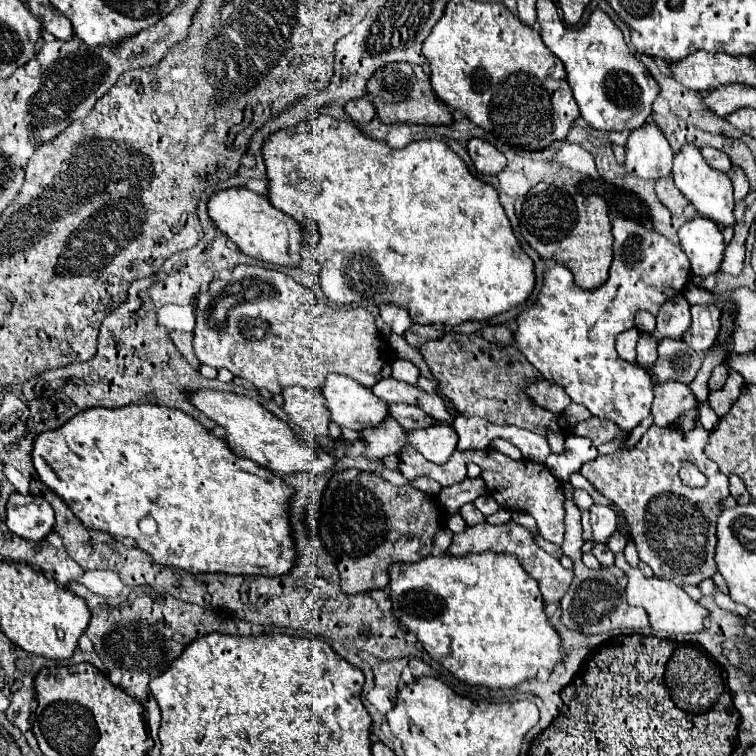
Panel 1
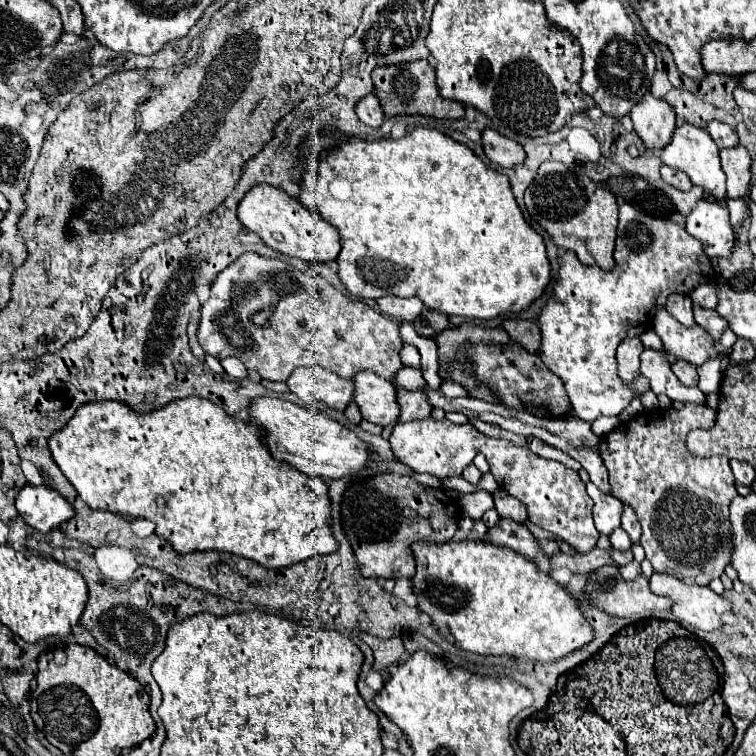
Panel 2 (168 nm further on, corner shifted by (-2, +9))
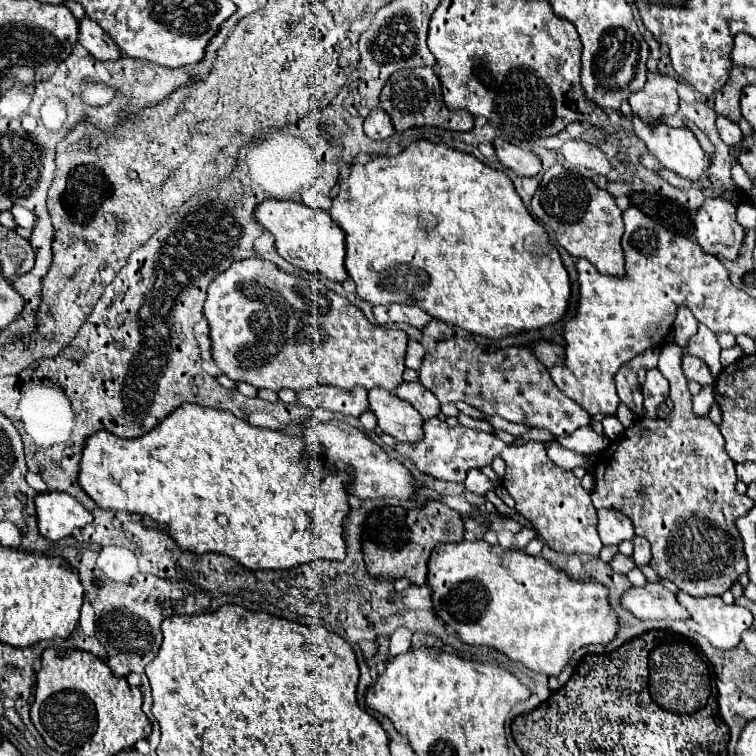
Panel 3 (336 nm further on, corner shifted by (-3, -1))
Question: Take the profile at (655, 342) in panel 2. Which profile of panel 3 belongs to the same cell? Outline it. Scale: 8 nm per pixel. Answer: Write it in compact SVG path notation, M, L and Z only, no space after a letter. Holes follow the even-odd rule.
M674 343L664 345L658 369L670 383L672 401L676 401L676 413L670 413L668 419L636 419L632 427L628 427L604 451L600 451L596 455L594 469L596 485L590 497L596 509L610 507L628 515L636 529L636 535L648 539L652 547L650 567L660 577L670 579L680 591L686 591L692 597L722 595L732 587L738 575L746 573L746 555L742 551L742 541L738 539L734 519L746 515L754 507L754 503L750 503L746 495L738 495L736 491L736 469L724 451L724 439L718 425L710 417L700 417L694 413L688 381L680 365L682 347Z

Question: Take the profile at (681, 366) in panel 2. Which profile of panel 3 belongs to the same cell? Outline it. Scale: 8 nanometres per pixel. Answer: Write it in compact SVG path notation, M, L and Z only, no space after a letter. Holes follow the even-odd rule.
M684 355L682 371L684 371L684 377L688 381L698 381L702 385L712 385L714 383L714 377L710 375L706 363L702 363L702 359L694 359L692 355Z

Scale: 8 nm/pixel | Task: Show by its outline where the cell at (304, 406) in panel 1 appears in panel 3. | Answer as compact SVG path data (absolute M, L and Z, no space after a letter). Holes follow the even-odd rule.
M312 385L308 389L298 391L298 403L312 409L318 407L342 415L352 415L352 417L360 417L364 411L368 411L366 389L362 387L346 391L332 385Z

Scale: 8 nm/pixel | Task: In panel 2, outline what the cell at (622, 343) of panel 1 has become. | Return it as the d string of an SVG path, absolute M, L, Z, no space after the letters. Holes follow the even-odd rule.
M625 339L617 349L617 373L625 385L631 385L639 377L639 355L643 351L641 339Z

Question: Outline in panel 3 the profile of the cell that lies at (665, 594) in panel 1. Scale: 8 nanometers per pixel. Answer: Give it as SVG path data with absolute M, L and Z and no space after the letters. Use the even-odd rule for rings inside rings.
M684 591L676 593L680 605L690 611L686 625L710 639L714 647L732 649L740 643L742 631L752 625L752 613L738 605L726 605L720 597L692 597Z

